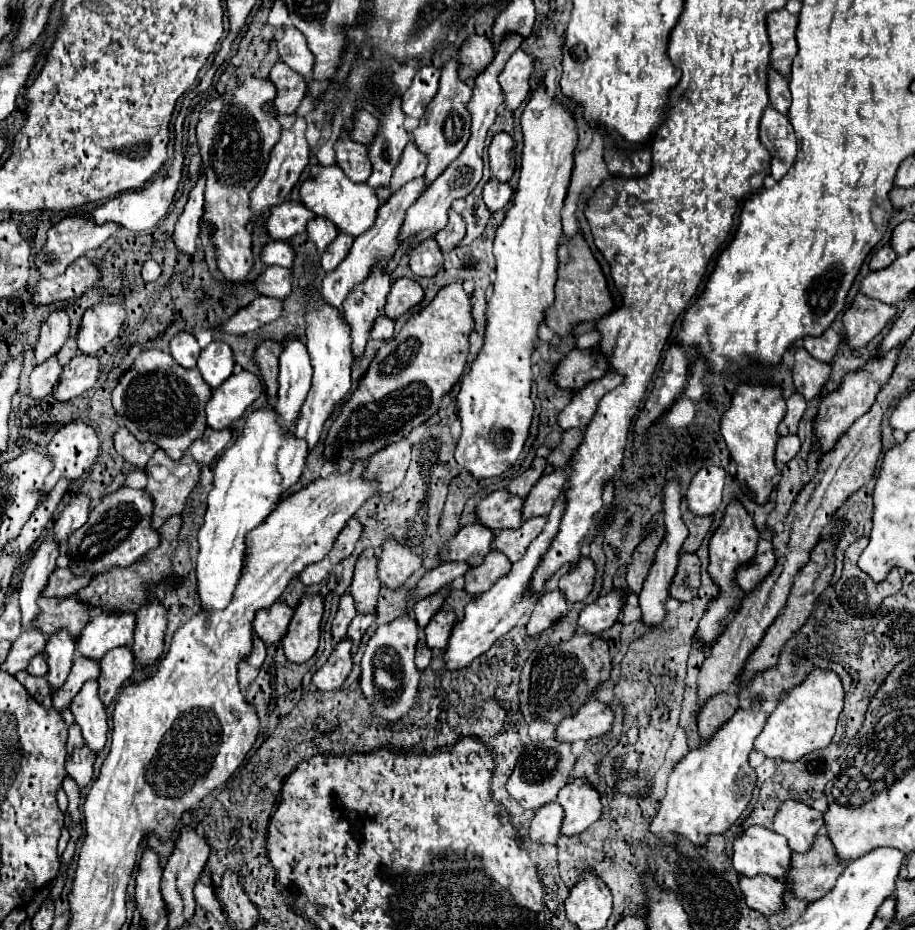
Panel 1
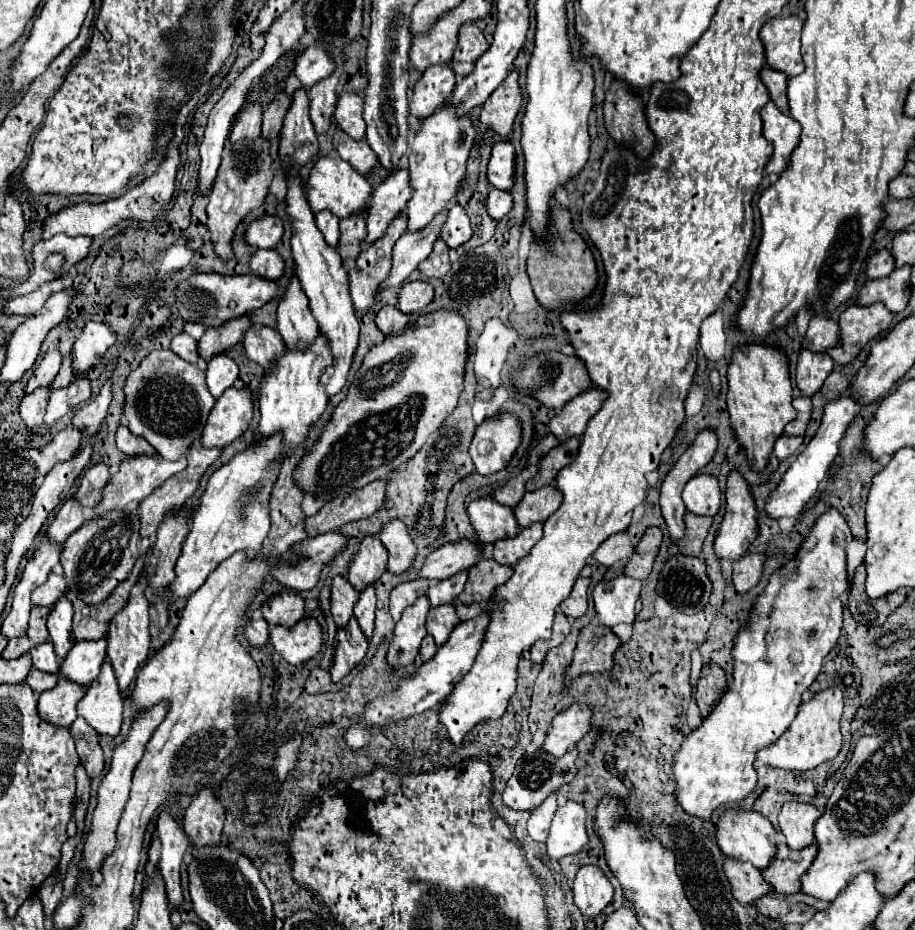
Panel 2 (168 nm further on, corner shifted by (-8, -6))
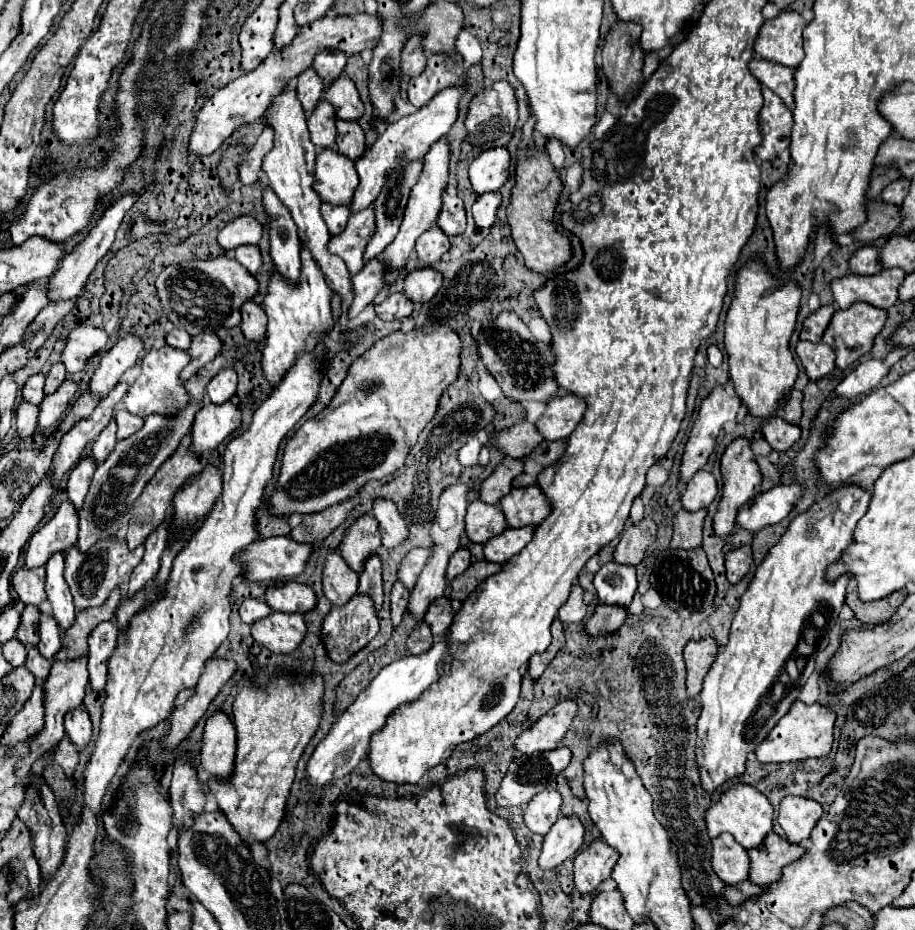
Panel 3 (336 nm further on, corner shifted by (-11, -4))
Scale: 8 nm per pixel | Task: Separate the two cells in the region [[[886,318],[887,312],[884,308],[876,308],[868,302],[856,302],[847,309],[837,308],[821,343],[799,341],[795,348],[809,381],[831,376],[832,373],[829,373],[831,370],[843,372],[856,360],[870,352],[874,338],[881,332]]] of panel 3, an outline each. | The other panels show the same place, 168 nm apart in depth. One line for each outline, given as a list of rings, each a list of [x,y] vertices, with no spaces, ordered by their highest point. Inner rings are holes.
[[[856,302],[847,309],[836,309],[821,343],[834,350],[837,371],[845,371],[856,360],[861,359],[870,352],[874,338],[881,332],[886,318],[887,312],[884,308],[876,308],[876,306],[872,306],[868,302]]]
[[[799,341],[795,348],[809,381],[817,381],[831,376],[836,370],[836,356],[831,347],[823,343]]]

